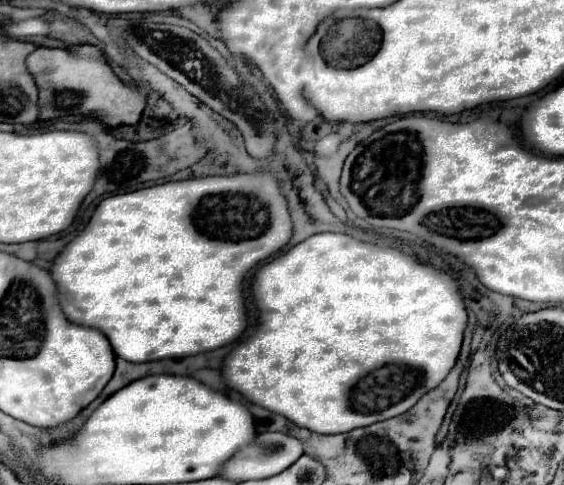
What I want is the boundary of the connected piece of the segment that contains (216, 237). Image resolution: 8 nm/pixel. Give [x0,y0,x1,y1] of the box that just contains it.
[49,173,291,363]

